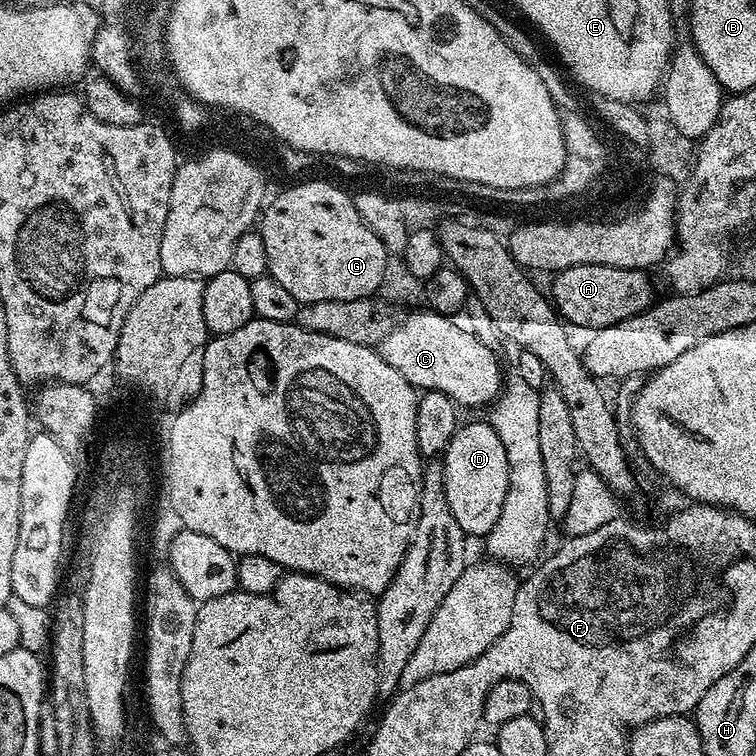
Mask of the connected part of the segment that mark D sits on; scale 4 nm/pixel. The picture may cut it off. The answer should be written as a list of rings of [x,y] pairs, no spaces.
[[[476,420],[473,424],[461,423],[456,429],[454,438],[450,438],[450,446],[444,451],[444,481],[446,482],[446,499],[450,502],[450,510],[454,514],[458,526],[469,537],[487,537],[490,530],[498,522],[498,514],[502,514],[502,502],[506,502],[508,489],[508,463],[506,449],[502,446],[502,438],[492,429],[491,423]]]

